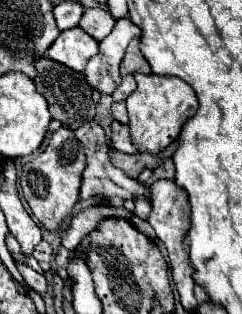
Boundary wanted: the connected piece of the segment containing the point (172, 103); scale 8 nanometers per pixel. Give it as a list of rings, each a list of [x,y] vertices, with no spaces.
[[[134,75],[138,87],[126,99],[128,115],[130,115],[130,139],[138,147],[138,151],[160,153],[166,149],[180,133],[186,119],[190,119],[198,109],[196,93],[182,79],[162,79],[158,75]]]

